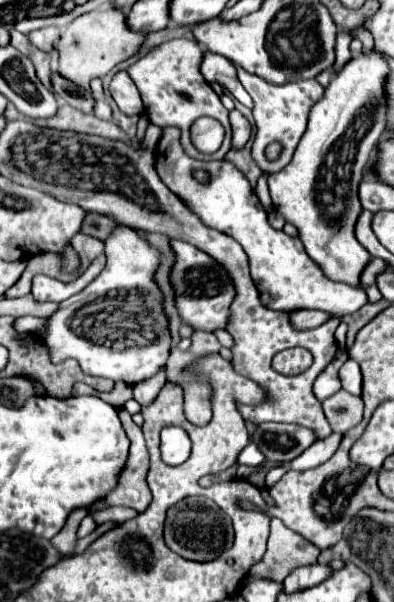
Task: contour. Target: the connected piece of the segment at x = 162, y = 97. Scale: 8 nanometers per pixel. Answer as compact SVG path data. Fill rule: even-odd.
M173 39L167 41L153 51L149 51L145 57L141 57L135 65L131 65L127 71L131 79L135 81L137 89L141 91L145 113L151 123L157 123L159 127L175 126L181 130L180 143L187 155L194 159L221 160L231 149L232 129L229 122L229 111L223 107L219 95L211 89L211 85L201 75L201 61L203 51L197 41L189 39ZM199 117L213 117L217 119L225 129L225 136L221 147L212 154L202 154L192 144L190 127Z

